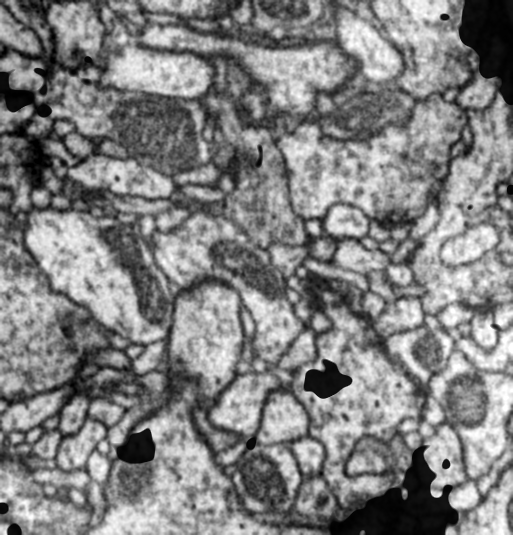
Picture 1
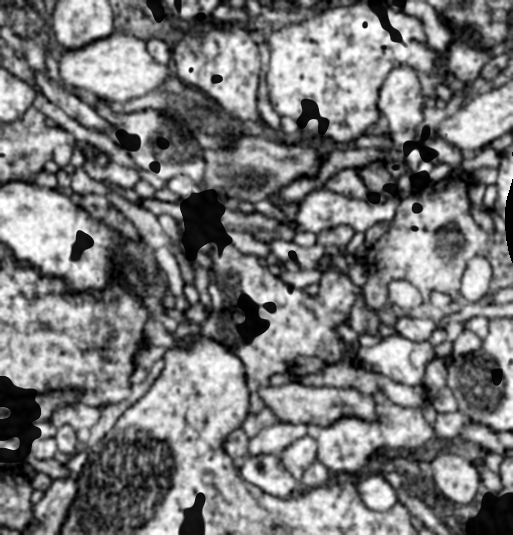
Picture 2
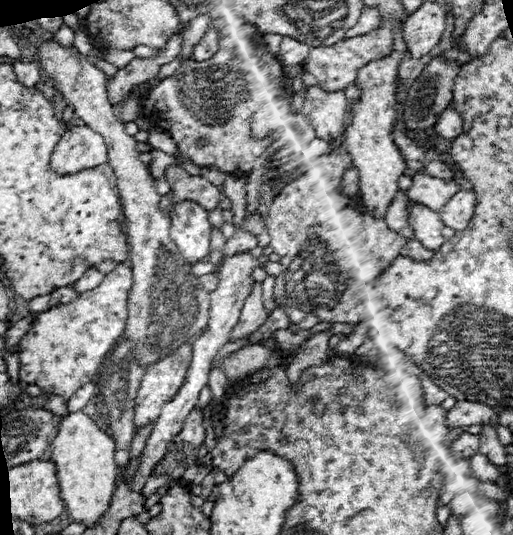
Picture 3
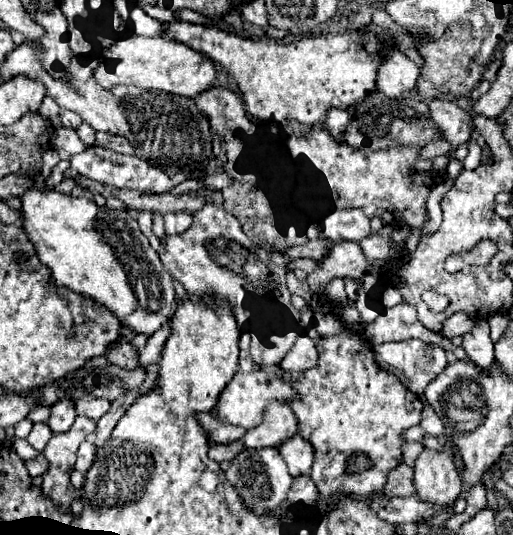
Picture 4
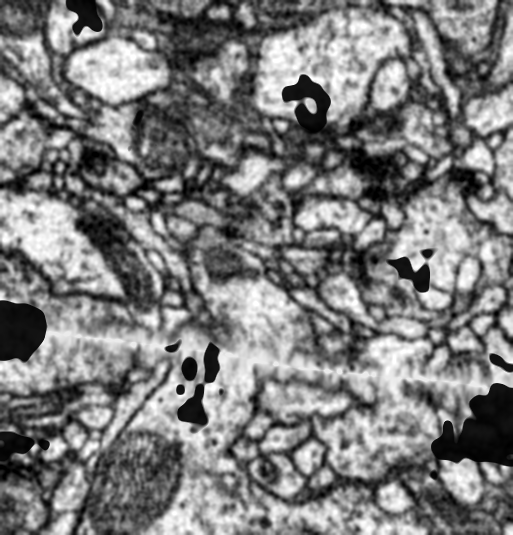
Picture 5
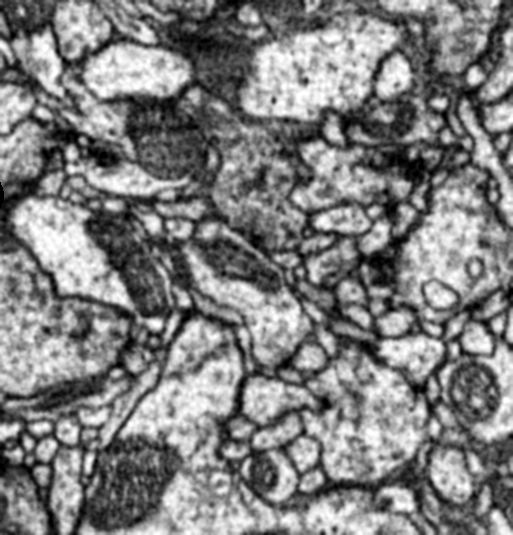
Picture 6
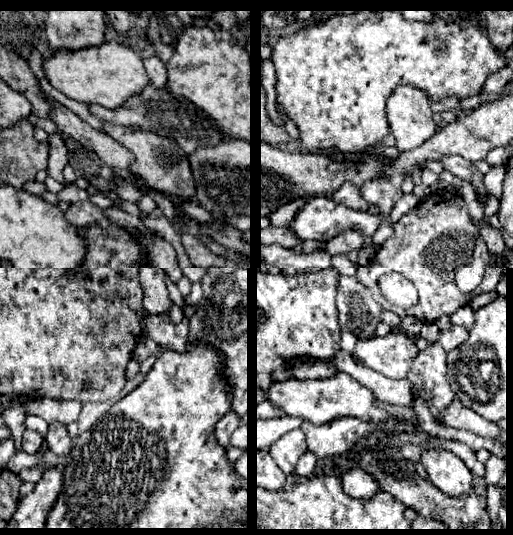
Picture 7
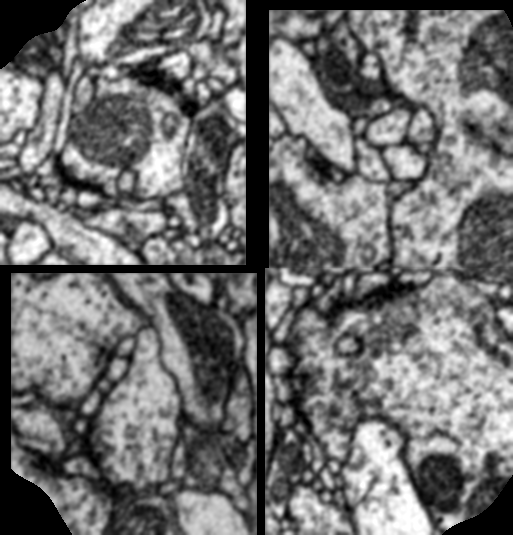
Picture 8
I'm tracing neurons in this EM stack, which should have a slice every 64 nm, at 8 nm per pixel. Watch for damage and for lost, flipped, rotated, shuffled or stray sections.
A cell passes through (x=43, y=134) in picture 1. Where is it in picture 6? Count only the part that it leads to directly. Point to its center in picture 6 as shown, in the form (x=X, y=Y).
(x=42, y=114)

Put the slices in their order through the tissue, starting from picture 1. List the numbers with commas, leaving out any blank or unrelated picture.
1, 4, 6, 5, 2, 7, 3, 8

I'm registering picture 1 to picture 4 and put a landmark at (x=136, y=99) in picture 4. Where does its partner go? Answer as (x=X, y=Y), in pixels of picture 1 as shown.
(x=128, y=105)

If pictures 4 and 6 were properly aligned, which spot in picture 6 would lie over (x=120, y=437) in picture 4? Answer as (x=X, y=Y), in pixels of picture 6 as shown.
(x=128, y=443)

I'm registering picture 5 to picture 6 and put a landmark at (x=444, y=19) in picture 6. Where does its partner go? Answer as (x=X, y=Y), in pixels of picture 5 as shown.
(x=436, y=18)

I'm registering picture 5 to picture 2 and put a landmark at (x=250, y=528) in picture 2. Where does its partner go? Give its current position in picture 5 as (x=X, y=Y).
(x=258, y=529)

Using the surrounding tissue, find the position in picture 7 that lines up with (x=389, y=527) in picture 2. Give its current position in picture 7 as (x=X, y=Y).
(x=381, y=521)

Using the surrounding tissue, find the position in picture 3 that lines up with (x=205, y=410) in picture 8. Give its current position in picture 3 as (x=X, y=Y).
(x=137, y=361)

